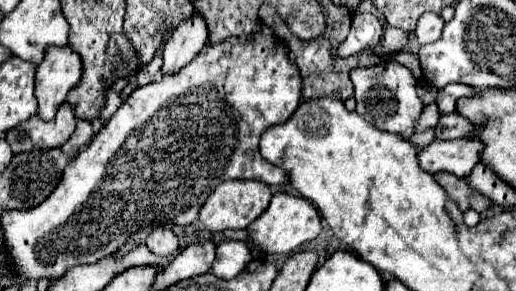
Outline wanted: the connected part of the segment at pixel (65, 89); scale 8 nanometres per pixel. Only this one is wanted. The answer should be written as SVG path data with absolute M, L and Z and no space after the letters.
M49 47L43 63L37 67L35 97L39 103L37 115L51 121L63 105L67 93L81 81L81 59L71 47Z

